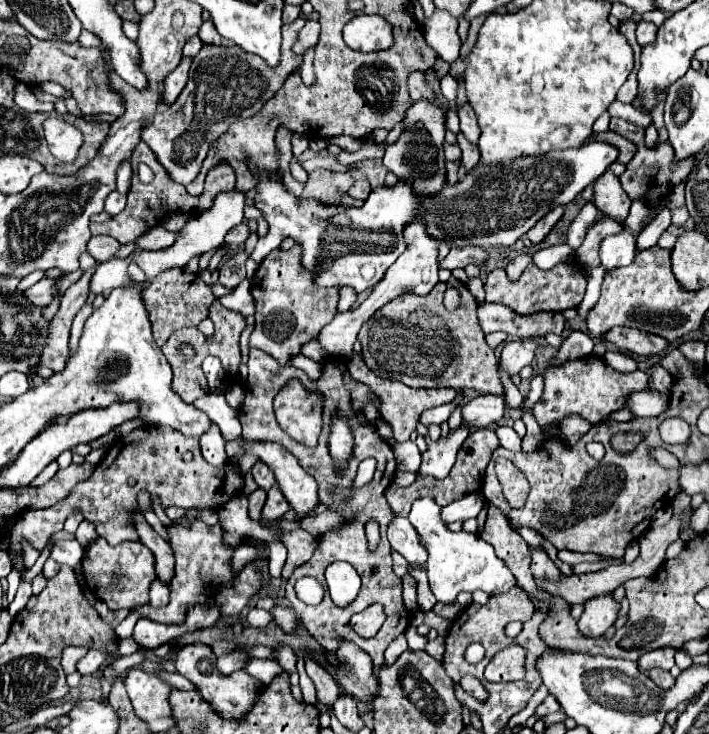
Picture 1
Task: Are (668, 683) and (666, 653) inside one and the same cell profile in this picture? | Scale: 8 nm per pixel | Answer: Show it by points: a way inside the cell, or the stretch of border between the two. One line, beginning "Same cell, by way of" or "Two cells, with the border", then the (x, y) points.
Two cells, with the border (648, 674), (648, 671), (654, 670), (655, 668), (659, 668), (659, 670), (670, 672)

